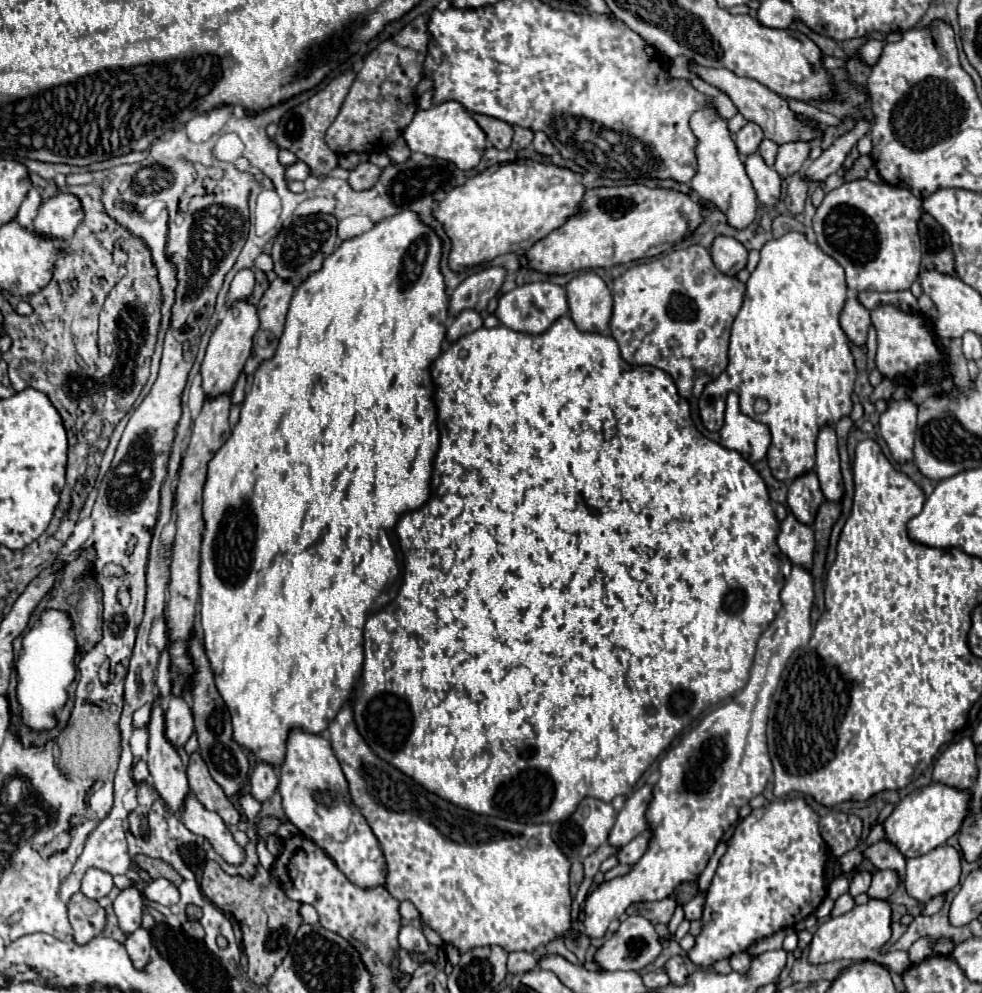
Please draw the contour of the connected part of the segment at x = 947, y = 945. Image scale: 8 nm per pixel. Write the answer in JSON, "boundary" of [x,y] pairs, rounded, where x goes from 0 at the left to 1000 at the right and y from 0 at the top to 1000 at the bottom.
{"boundary":[[[957,944],[951,952],[949,952],[949,958],[953,960],[953,962],[965,962],[965,960],[969,960],[969,956],[971,956],[974,952],[969,950],[969,946],[963,946],[963,944]]]}

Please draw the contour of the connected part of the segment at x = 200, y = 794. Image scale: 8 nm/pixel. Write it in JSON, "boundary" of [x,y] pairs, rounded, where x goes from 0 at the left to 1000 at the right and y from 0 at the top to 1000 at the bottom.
{"boundary":[[[204,758],[193,760],[191,768],[191,789],[198,797],[200,805],[212,815],[222,819],[230,831],[240,831],[244,827],[244,817],[238,813],[238,809],[226,799],[226,793],[214,782]]]}

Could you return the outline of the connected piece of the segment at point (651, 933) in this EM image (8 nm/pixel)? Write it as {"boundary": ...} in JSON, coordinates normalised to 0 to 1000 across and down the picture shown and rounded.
{"boundary":[[[652,921],[640,923],[631,936],[605,960],[611,978],[652,978],[674,960],[670,940]]]}

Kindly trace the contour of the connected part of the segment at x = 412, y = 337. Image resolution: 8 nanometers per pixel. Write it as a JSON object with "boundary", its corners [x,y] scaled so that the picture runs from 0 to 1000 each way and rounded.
{"boundary":[[[418,212],[393,219],[375,235],[342,249],[342,253],[332,259],[328,271],[318,275],[301,291],[281,358],[269,364],[259,376],[259,386],[246,406],[242,428],[236,432],[234,442],[212,466],[206,496],[210,537],[206,545],[204,569],[204,627],[208,633],[208,656],[218,676],[220,692],[236,722],[236,744],[244,752],[257,756],[267,768],[279,772],[287,770],[295,734],[328,738],[344,720],[348,710],[356,704],[371,670],[371,627],[381,615],[393,609],[393,593],[407,577],[401,529],[409,517],[428,513],[438,501],[440,464],[446,454],[444,416],[442,404],[438,404],[438,396],[442,396],[442,386],[438,384],[438,364],[450,355],[450,343],[456,325],[456,297],[452,279],[448,275],[448,255],[450,245],[444,235],[436,227],[428,225],[426,217]]]}

